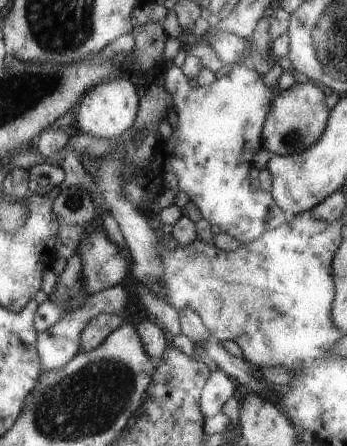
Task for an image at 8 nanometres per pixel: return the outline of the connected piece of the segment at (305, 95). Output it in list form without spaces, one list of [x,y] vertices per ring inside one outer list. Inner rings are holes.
[[[294,82],[288,89],[274,90],[270,109],[262,123],[261,147],[270,153],[294,155],[308,149],[324,131],[330,110],[324,99],[327,92],[315,82]]]

